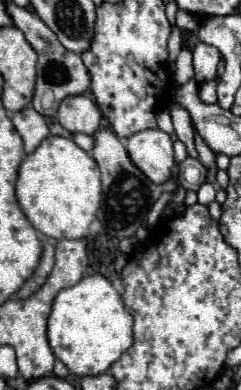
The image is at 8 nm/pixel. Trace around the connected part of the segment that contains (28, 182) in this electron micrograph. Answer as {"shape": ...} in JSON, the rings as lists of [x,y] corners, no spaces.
{"shape":[[[50,135],[40,147],[26,155],[18,171],[16,197],[28,221],[54,239],[82,239],[100,207],[100,169],[70,137]]]}

